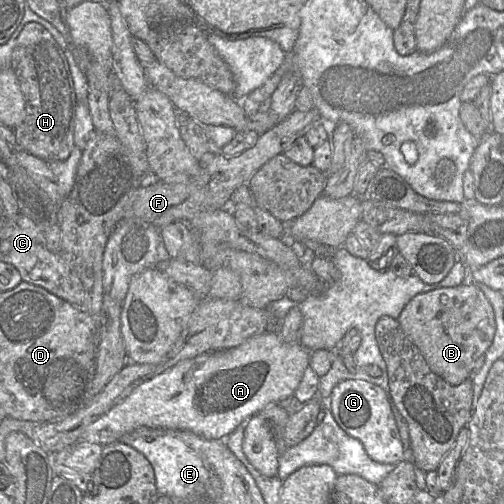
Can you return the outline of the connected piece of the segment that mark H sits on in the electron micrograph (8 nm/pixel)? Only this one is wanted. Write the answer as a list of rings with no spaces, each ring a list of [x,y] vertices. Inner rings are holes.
[[[30,22],[17,38],[11,68],[25,99],[25,118],[14,128],[18,146],[46,162],[66,160],[75,147],[74,121],[78,102],[64,50],[45,27]]]

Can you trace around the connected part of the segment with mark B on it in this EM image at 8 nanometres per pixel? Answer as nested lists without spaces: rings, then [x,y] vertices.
[[[472,281],[415,296],[401,312],[398,322],[430,369],[452,386],[469,379],[475,362],[491,347],[496,333],[493,308]]]

